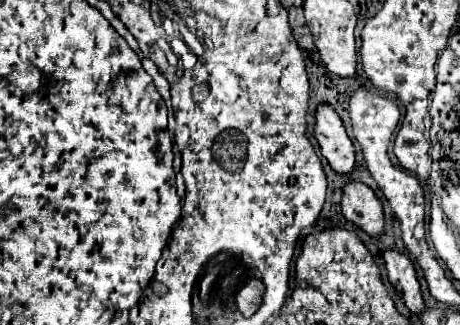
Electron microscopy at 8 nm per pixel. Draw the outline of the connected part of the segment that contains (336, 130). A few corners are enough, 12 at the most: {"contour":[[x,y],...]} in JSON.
{"contour":[[328,102],[316,108],[314,138],[336,172],[354,168],[354,146]]}

